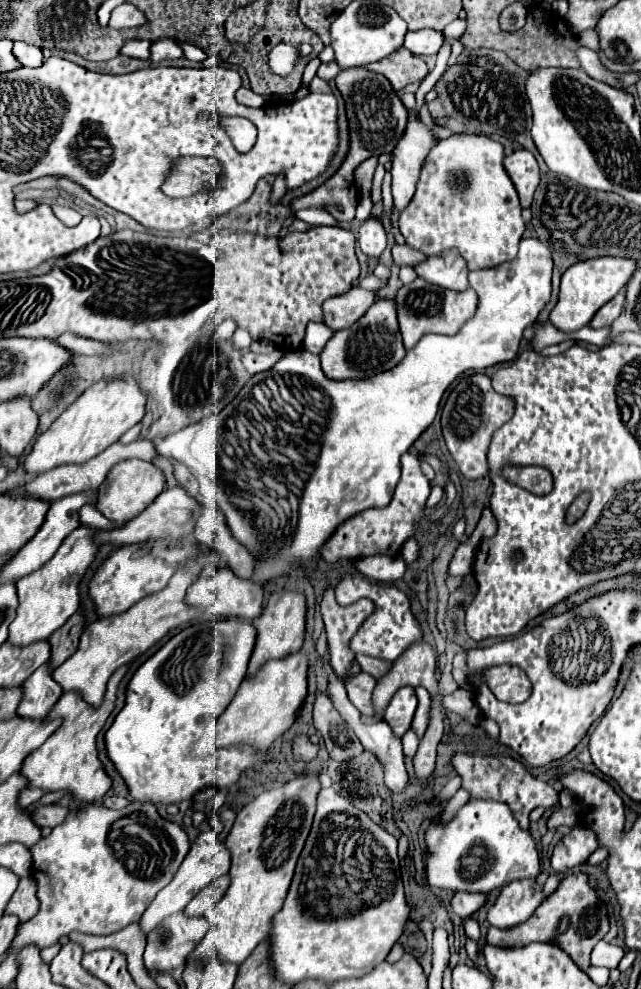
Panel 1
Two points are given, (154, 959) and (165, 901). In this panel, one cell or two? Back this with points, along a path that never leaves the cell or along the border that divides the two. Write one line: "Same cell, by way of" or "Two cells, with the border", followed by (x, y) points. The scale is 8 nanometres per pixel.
Two cells, with the border (145, 939), (148, 938), (148, 936), (152, 934), (154, 930), (157, 930), (170, 916), (183, 913)

